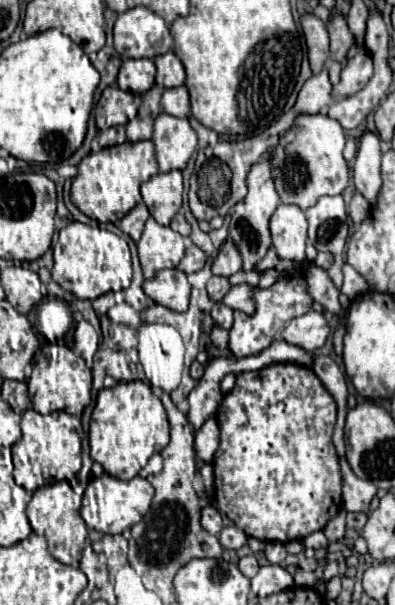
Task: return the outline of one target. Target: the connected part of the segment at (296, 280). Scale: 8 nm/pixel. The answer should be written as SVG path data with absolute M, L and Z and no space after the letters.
M298 270L292 276L286 276L284 280L276 282L272 288L268 290L256 290L256 314L254 316L246 316L244 312L234 312L234 326L230 330L230 342L228 348L236 358L244 358L244 356L252 356L258 354L260 350L268 348L270 342L274 340L274 332L280 326L286 326L292 318L296 318L298 314L306 314L310 310L312 298L308 296L306 290L306 280L304 280L304 270Z

